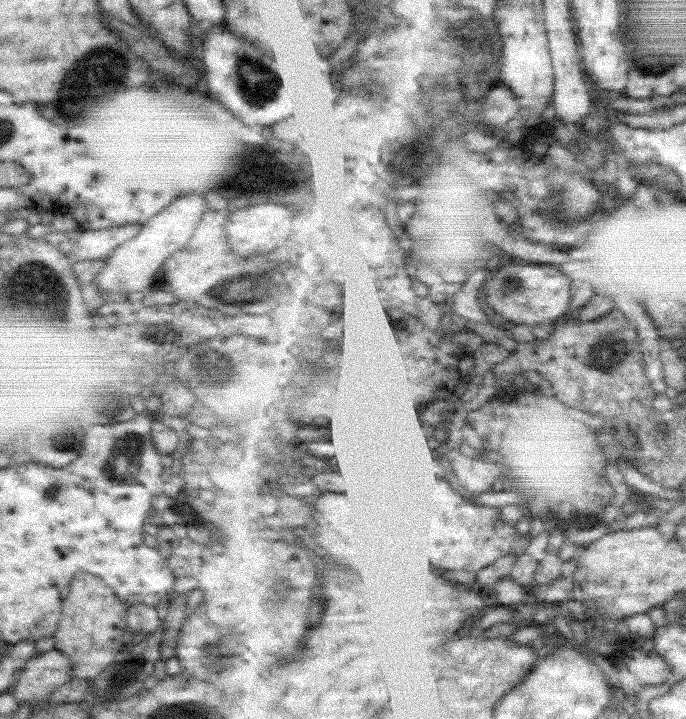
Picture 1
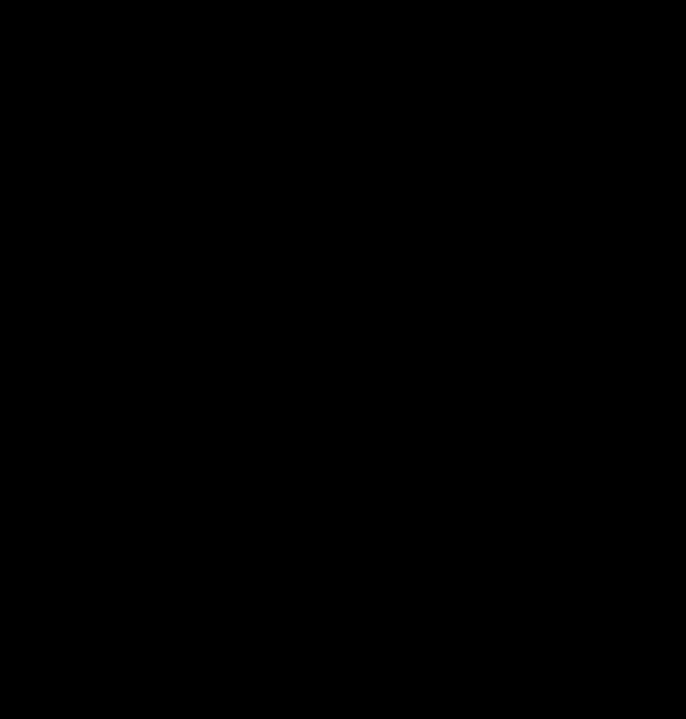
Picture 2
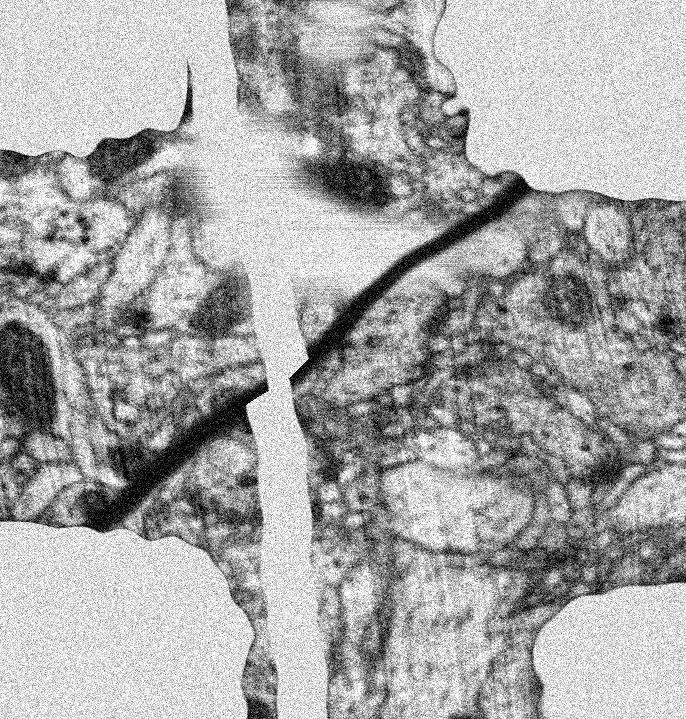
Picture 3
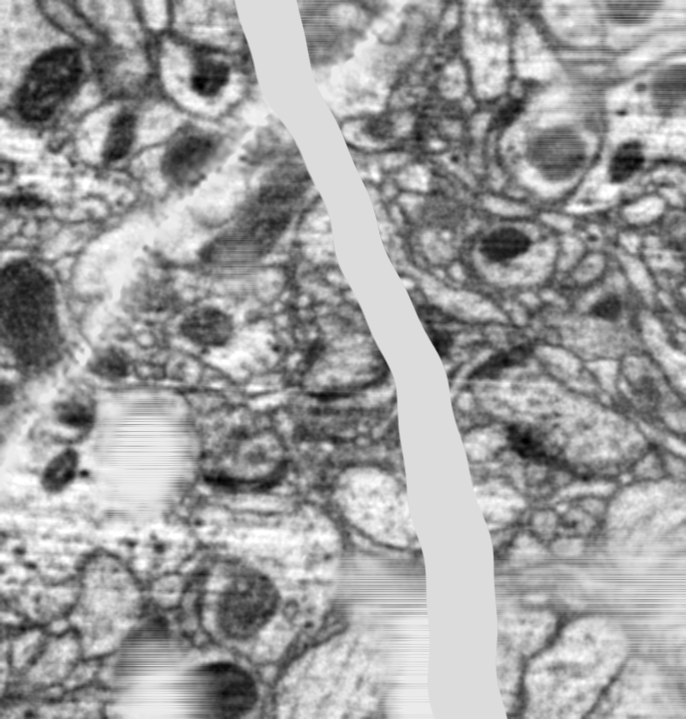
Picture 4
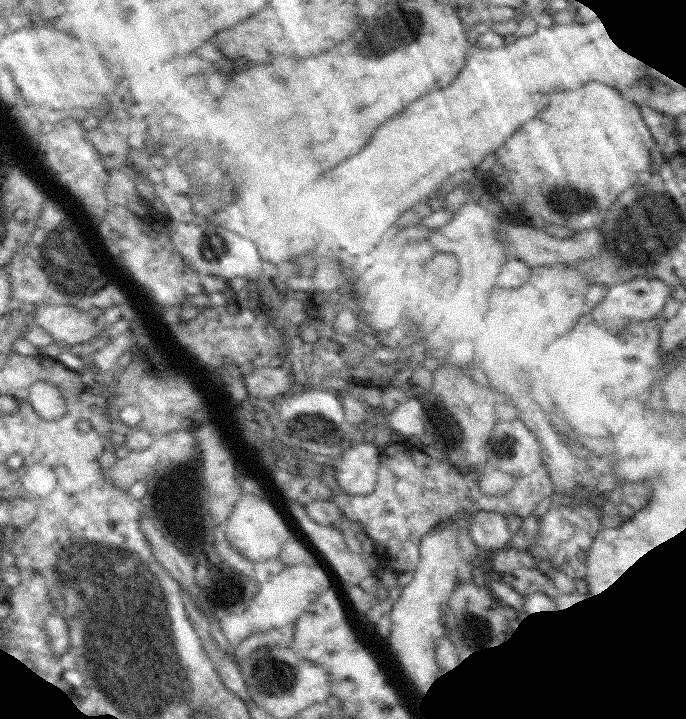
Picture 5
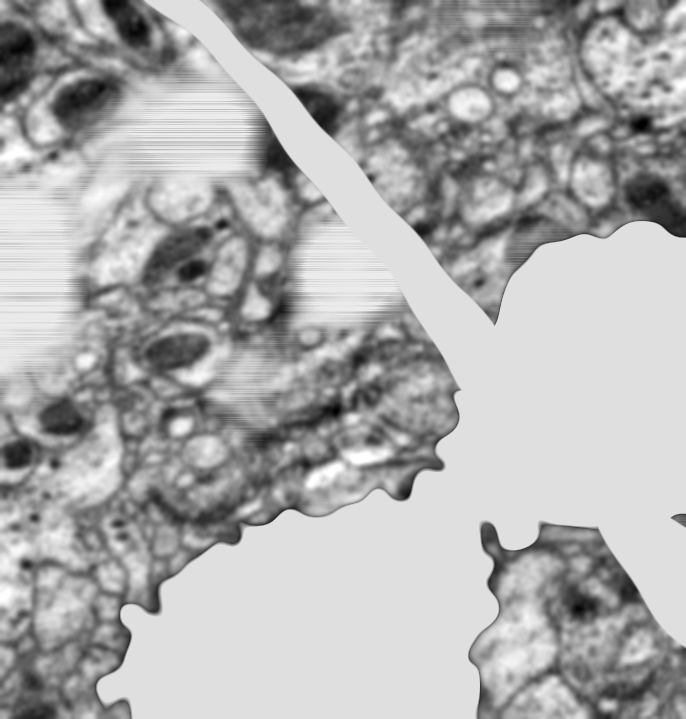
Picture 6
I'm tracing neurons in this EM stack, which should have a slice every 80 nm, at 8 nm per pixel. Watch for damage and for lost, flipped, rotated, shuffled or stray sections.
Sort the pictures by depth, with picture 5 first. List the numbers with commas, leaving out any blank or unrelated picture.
5, 6, 3, 1, 4

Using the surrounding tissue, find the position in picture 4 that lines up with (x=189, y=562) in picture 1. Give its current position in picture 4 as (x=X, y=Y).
(x=211, y=522)

